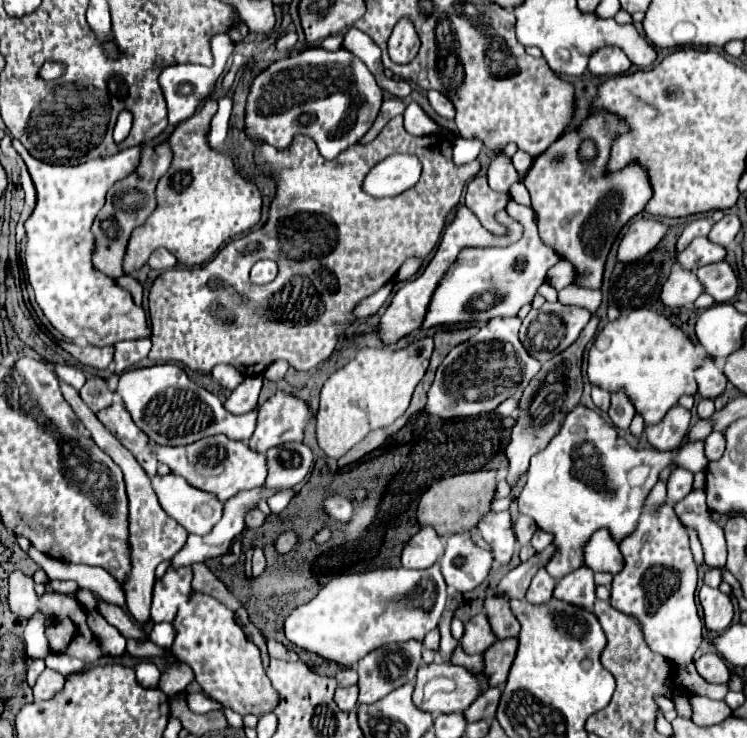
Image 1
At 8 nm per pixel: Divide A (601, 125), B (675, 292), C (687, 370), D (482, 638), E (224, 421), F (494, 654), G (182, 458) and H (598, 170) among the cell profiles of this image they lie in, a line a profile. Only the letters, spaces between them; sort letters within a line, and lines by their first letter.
A H
B
C
D
E
F
G

